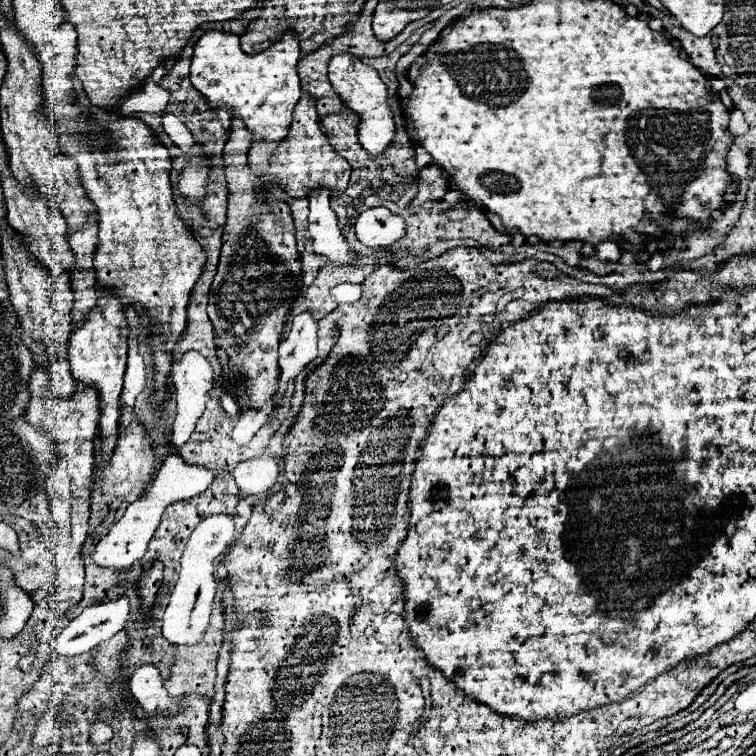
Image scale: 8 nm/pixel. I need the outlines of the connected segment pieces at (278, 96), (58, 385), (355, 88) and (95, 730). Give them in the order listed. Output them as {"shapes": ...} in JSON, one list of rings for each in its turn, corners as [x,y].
{"shapes":[[[[211,29],[205,31],[193,47],[189,77],[193,87],[207,97],[213,109],[227,105],[229,115],[239,115],[245,121],[247,129],[253,131],[253,141],[279,141],[285,139],[293,109],[301,97],[297,75],[299,55],[301,47],[295,29],[287,29],[279,41],[253,55],[247,55],[241,49],[239,35]]],[[[65,369],[65,371],[51,371],[49,373],[49,381],[55,385],[55,389],[51,389],[53,391],[53,395],[55,397],[69,397],[73,391],[75,391],[75,381],[71,379],[71,373]]],[[[337,53],[329,61],[329,81],[333,89],[339,93],[341,101],[355,113],[359,113],[361,117],[359,143],[363,145],[363,149],[371,155],[381,153],[393,141],[395,123],[393,123],[393,113],[387,107],[387,87],[381,81],[379,73],[351,53]]],[[[93,725],[91,727],[91,743],[95,743],[95,745],[109,741],[111,735],[113,735],[113,731],[109,725]]]]}

